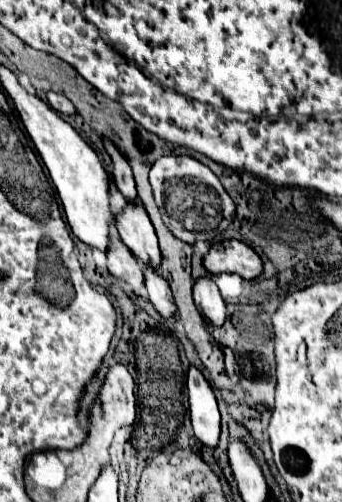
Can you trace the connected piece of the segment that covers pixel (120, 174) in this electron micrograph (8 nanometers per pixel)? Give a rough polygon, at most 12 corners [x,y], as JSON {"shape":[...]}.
{"shape":[[103,139],[113,159],[113,181],[125,201],[137,201],[127,159],[109,139]]}

